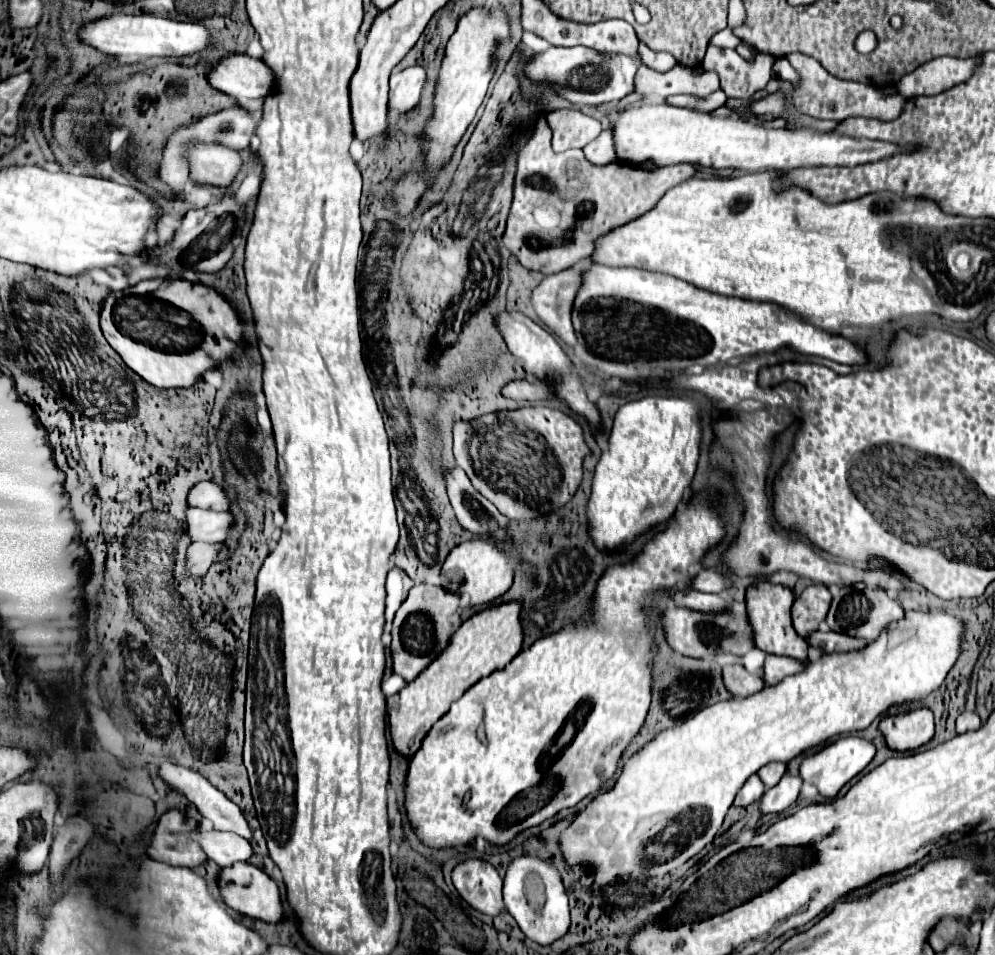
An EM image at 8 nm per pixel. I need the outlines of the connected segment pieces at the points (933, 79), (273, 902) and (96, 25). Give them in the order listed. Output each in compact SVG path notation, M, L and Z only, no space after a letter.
M978 56L976 58L940 58L928 64L928 72L930 72L930 96L940 94L942 90L948 90L960 82L966 82L972 72L974 66L978 64Z
M238 862L234 866L222 868L220 874L218 874L218 888L220 888L222 902L228 908L232 908L240 914L246 914L250 918L270 922L270 924L276 924L276 922L282 920L282 900L280 900L280 894L278 894L278 886L260 868L256 868L248 862Z
M114 14L100 20L86 22L78 30L80 42L100 50L108 56L128 56L128 58L154 58L154 56L184 56L192 52L200 52L210 46L212 34L194 22L178 22L170 18L160 18L152 14L142 16L126 16Z

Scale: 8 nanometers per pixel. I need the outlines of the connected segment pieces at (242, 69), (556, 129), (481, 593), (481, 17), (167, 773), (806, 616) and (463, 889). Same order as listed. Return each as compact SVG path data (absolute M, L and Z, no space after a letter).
M232 54L218 60L218 64L210 68L208 82L216 90L232 94L238 104L244 104L246 100L264 100L274 90L270 68L248 54Z
M572 108L546 112L546 122L552 130L552 148L556 152L564 152L568 148L584 148L602 132L598 120Z
M472 540L456 546L440 570L440 586L454 594L468 594L470 606L484 606L496 598L500 598L512 586L514 564L494 546L492 540Z
M478 8L468 12L464 18L460 18L456 32L450 36L446 44L446 54L442 58L442 66L436 80L436 92L434 92L434 106L430 122L426 122L426 132L422 132L422 154L424 164L418 174L402 174L398 182L394 184L394 200L390 206L398 210L398 214L410 214L424 194L424 190L430 186L430 182L436 178L440 168L452 158L454 146L464 136L466 128L476 116L476 110L480 108L488 84L494 74L494 52L496 44L500 40L508 38L508 16L502 10L488 12L486 8Z
M162 762L162 764L158 766L158 776L160 776L170 788L182 792L182 794L186 796L186 800L192 802L192 804L198 808L198 812L214 824L216 830L236 832L236 834L240 834L240 836L246 838L246 840L252 838L252 832L250 832L250 828L248 828L248 822L246 822L242 810L240 810L232 800L228 800L220 790L216 790L216 788L214 788L204 776L200 776L198 772L188 770L188 768L184 768L184 766L178 766L178 764L172 764L172 762Z
M812 584L792 604L792 624L794 630L806 638L810 632L818 630L818 624L826 618L830 608L830 590L824 584Z
M478 858L466 860L454 868L452 882L458 894L480 914L498 916L504 912L502 878L492 864Z

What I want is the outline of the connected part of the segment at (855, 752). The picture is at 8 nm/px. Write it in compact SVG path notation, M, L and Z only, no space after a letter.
M846 736L846 738L832 742L830 746L822 748L820 752L804 758L804 762L800 766L800 776L804 780L812 782L824 798L834 798L846 782L850 782L856 774L860 774L870 764L874 754L876 754L876 748L872 742L856 738L856 736Z

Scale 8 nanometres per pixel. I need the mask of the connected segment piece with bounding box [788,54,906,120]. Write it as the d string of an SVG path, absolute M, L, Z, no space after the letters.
M790 54L790 64L800 72L800 88L794 88L792 100L798 112L808 114L812 118L822 120L844 120L850 116L866 116L866 118L882 118L882 120L894 120L902 112L904 96L882 96L876 88L852 80L840 80L832 74L828 74L814 58L804 54Z

